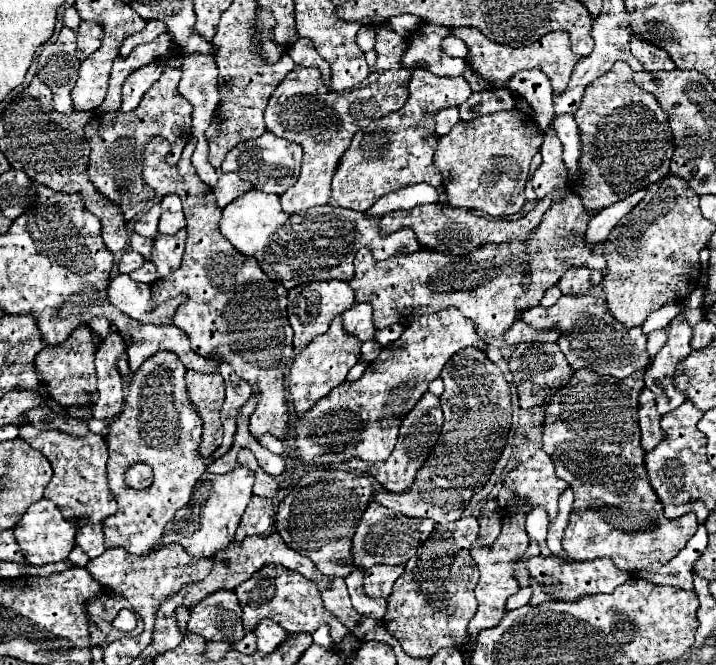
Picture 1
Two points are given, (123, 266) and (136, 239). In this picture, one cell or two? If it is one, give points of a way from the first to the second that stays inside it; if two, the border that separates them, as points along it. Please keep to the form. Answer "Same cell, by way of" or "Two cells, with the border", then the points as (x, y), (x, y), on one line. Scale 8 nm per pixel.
Two cells, with the border (128, 249), (134, 250), (135, 252), (139, 252), (139, 254), (142, 254), (143, 258), (146, 258), (147, 260)

